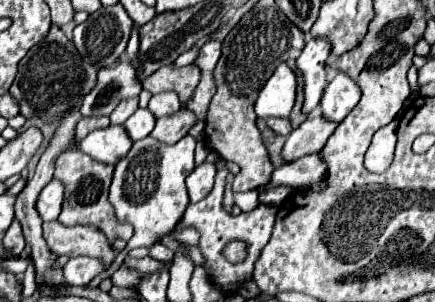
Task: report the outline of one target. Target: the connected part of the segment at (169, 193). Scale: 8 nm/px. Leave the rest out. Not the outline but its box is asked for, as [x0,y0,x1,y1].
[109,135,197,247]

